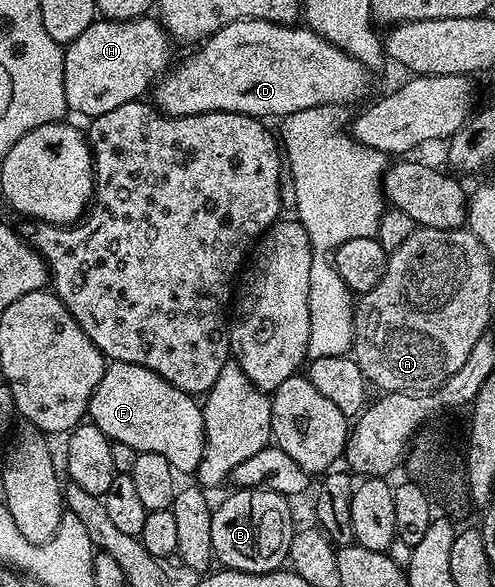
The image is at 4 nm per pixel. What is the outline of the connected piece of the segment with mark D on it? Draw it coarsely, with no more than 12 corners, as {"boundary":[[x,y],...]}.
{"boundary":[[239,18],[156,79],[171,118],[339,108],[370,70],[304,24]]}

